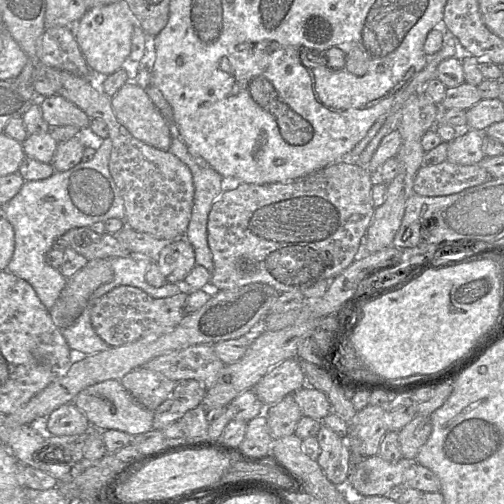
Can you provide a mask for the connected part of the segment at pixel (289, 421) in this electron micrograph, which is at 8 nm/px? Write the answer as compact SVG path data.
M293 394L287 395L276 404L267 406L262 414L267 419L273 439L295 434L297 423L303 416Z

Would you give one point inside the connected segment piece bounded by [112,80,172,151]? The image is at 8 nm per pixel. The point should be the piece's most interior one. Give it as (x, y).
(134, 109)

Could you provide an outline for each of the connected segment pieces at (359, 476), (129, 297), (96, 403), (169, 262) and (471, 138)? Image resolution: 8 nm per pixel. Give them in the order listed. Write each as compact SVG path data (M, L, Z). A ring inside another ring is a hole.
M374 455L357 459L354 464L352 457L348 480L363 496L386 496L393 487L405 484L405 472L414 462L416 458L388 462Z
M117 286L97 300L91 309L91 323L96 334L111 347L122 346L145 337L157 337L173 330L185 316L188 295L178 293L166 298L153 298L143 290Z
M106 380L86 387L73 403L85 414L90 425L100 431L113 429L136 436L152 429L153 411L136 401L119 380Z
M179 238L165 246L156 261L167 283L182 281L196 265L192 245Z
M470 129L462 136L455 137L448 144L447 161L458 165L473 165L485 158L483 143L485 130Z

